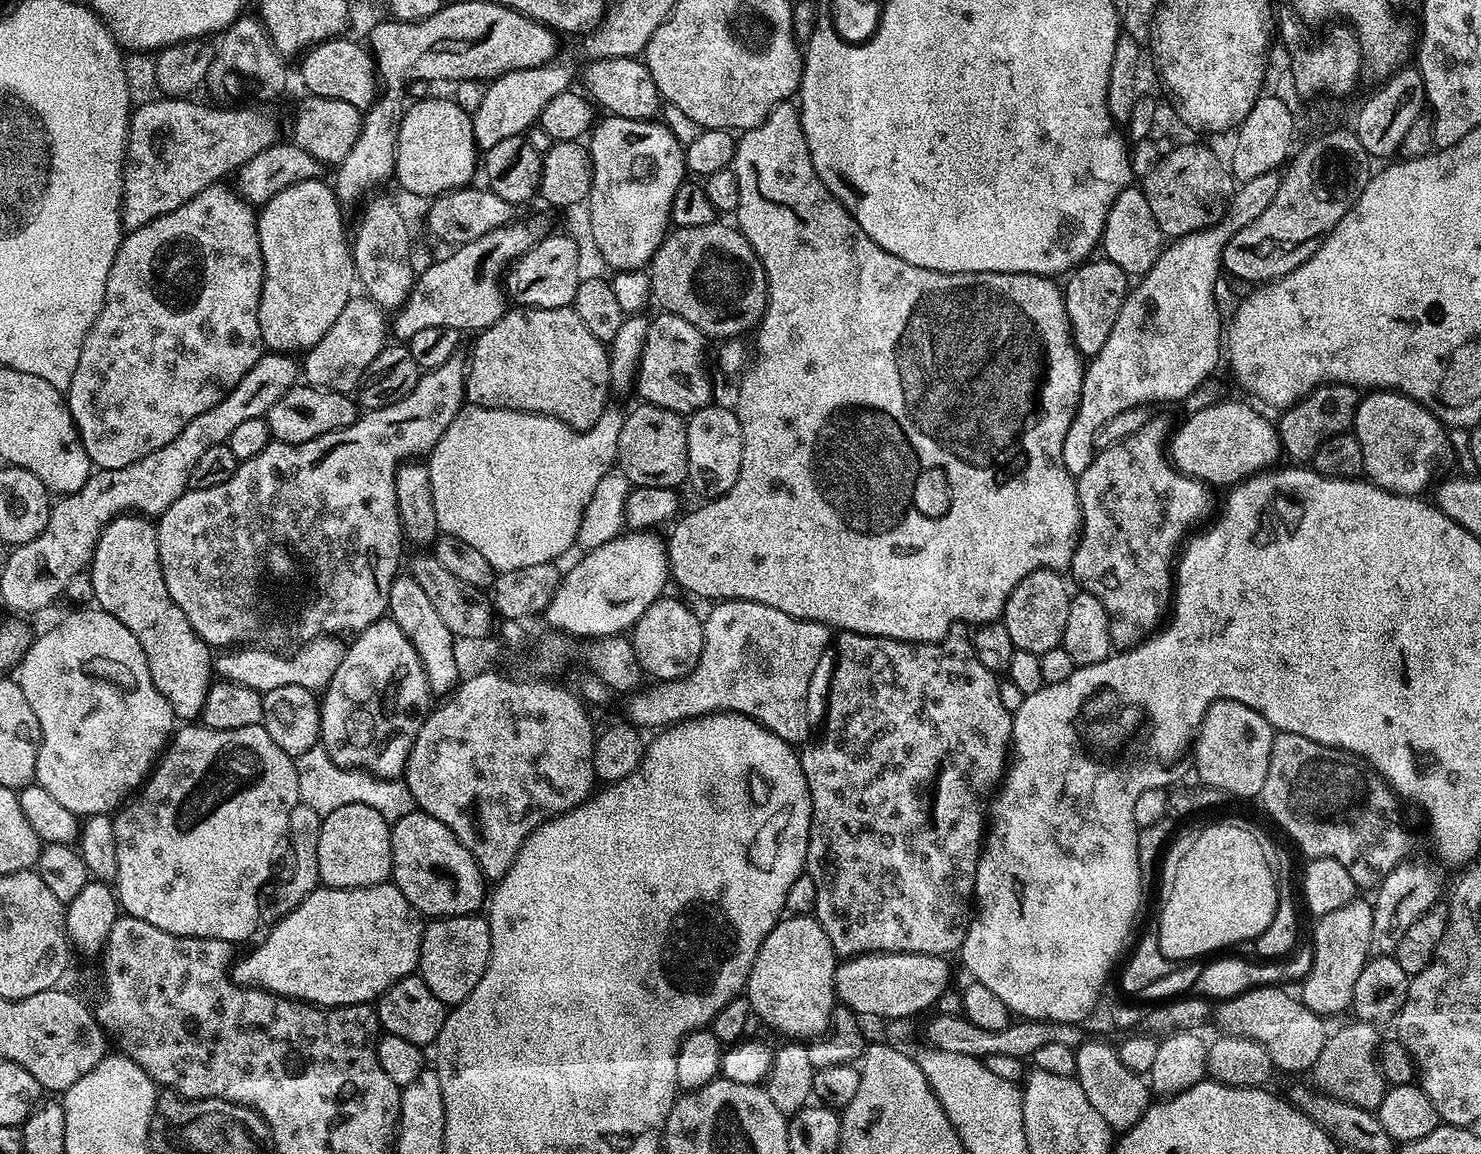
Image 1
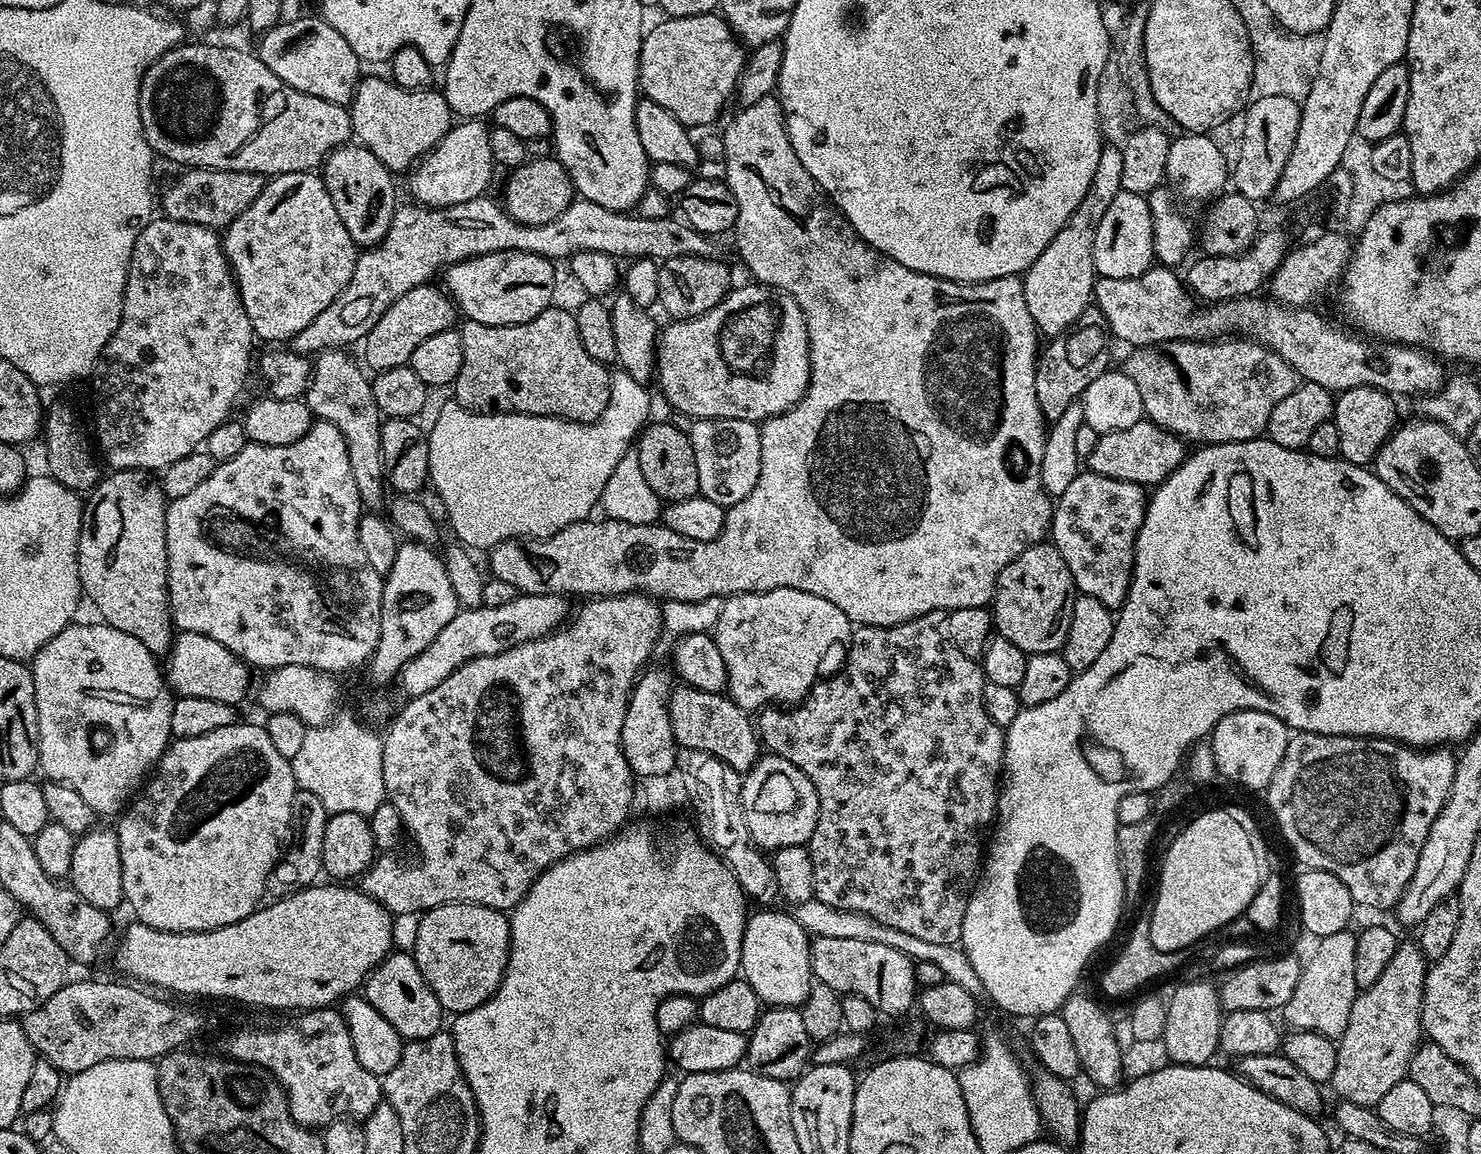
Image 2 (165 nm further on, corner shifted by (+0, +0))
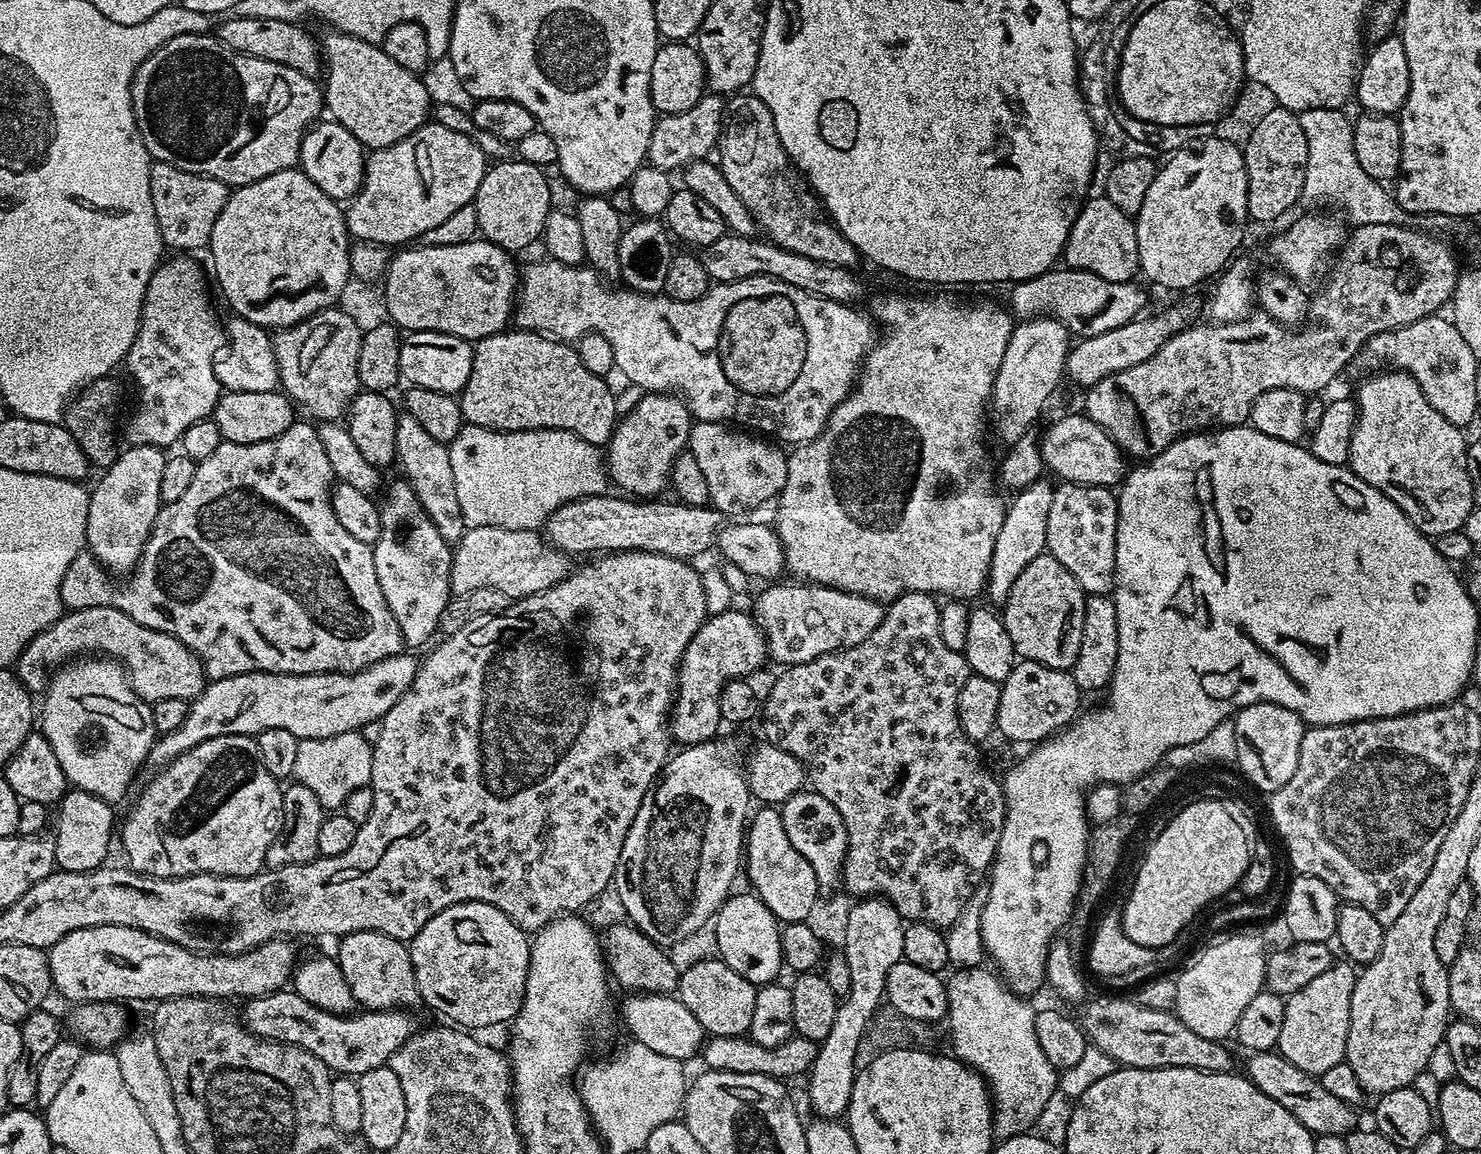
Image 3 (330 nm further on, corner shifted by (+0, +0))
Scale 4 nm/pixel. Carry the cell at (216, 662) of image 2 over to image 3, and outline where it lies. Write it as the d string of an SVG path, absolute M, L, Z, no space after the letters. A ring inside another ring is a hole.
M90 606L68 610L55 620L49 628L39 632L22 650L14 665L14 671L33 694L46 688L47 670L55 670L71 661L85 648L85 653L111 654L124 666L128 681L143 700L155 702L162 698L182 698L193 701L206 687L204 667L196 653L191 652L178 638L165 632L150 630L122 610L112 606Z

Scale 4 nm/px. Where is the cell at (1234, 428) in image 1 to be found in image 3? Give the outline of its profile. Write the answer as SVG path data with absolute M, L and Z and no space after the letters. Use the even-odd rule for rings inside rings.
M1087 414L1064 416L1056 420L1044 436L1039 437L1040 453L1045 469L1057 476L1057 481L1066 484L1085 484L1099 488L1112 488L1119 485L1126 475L1126 457L1120 447Z

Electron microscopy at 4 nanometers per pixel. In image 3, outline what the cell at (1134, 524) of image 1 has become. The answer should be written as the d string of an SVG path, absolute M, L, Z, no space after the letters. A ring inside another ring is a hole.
M1061 483L1056 488L1054 502L1050 502L1050 522L1046 522L1047 551L1084 587L1085 593L1107 596L1116 587L1116 527L1118 526L1118 496L1112 488L1085 484Z

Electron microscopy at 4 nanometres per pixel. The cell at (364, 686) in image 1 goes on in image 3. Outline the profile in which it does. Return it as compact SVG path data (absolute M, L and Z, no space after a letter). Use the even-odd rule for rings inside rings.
M397 478L388 488L388 497L380 509L380 536L371 545L374 554L374 570L378 570L378 586L382 586L382 594L386 598L386 606L390 606L390 614L394 614L394 622L398 622L400 633L409 649L424 644L432 635L437 635L442 610L448 605L452 596L450 586L450 566L452 565L452 548L444 541L438 525L432 521L432 512L422 510L422 502L414 494L407 480Z

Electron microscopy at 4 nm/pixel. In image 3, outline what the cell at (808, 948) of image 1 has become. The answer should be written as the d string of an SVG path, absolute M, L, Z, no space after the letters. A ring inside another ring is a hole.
M751 891L738 892L729 895L714 917L719 959L724 960L730 970L738 970L738 974L751 984L763 986L773 983L779 977L776 975L780 968L785 967L780 941L781 921Z

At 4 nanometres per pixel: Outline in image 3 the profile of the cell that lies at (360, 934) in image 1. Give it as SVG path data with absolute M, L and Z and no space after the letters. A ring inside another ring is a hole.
M90 926L82 930L74 930L70 934L66 934L66 938L62 938L53 946L47 949L48 965L50 966L50 978L52 979L53 989L58 993L61 992L66 999L72 1000L76 1004L91 1004L94 1000L111 1000L113 1002L129 1002L128 1000L152 1000L151 1002L159 1002L169 1000L175 996L206 996L209 998L225 998L224 996L244 996L243 998L251 998L254 996L268 996L272 992L281 991L291 981L294 975L294 969L298 963L298 955L296 956L296 948L291 939L277 938L266 942L262 946L252 948L249 952L240 952L237 956L226 956L223 954L205 954L203 952L191 952L182 946L178 946L169 940L163 940L157 936L146 934L137 928L130 926Z

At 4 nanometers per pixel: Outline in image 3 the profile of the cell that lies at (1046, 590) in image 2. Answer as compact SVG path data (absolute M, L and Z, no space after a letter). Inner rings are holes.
M1050 554L1034 558L1034 562L1018 574L1018 582L1014 582L1002 605L1006 634L1010 634L1010 642L1014 642L1017 657L1042 666L1071 670L1078 658L1078 646L1082 646L1085 599L1084 587L1058 558Z

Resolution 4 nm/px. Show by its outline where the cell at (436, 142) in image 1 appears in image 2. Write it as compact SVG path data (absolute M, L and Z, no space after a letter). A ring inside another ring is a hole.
M365 75L356 85L356 91L352 93L350 105L352 113L353 137L364 147L371 150L374 158L378 158L393 174L407 173L420 159L423 158L435 144L445 136L454 123L452 107L446 102L443 91L419 88L418 90L406 90L392 83L391 79L380 76Z

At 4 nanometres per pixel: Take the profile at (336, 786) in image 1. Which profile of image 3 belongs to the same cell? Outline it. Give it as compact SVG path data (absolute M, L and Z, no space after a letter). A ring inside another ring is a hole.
M363 731L334 734L330 738L301 740L292 771L295 783L306 786L322 802L325 810L343 809L354 790L372 782L372 744Z

